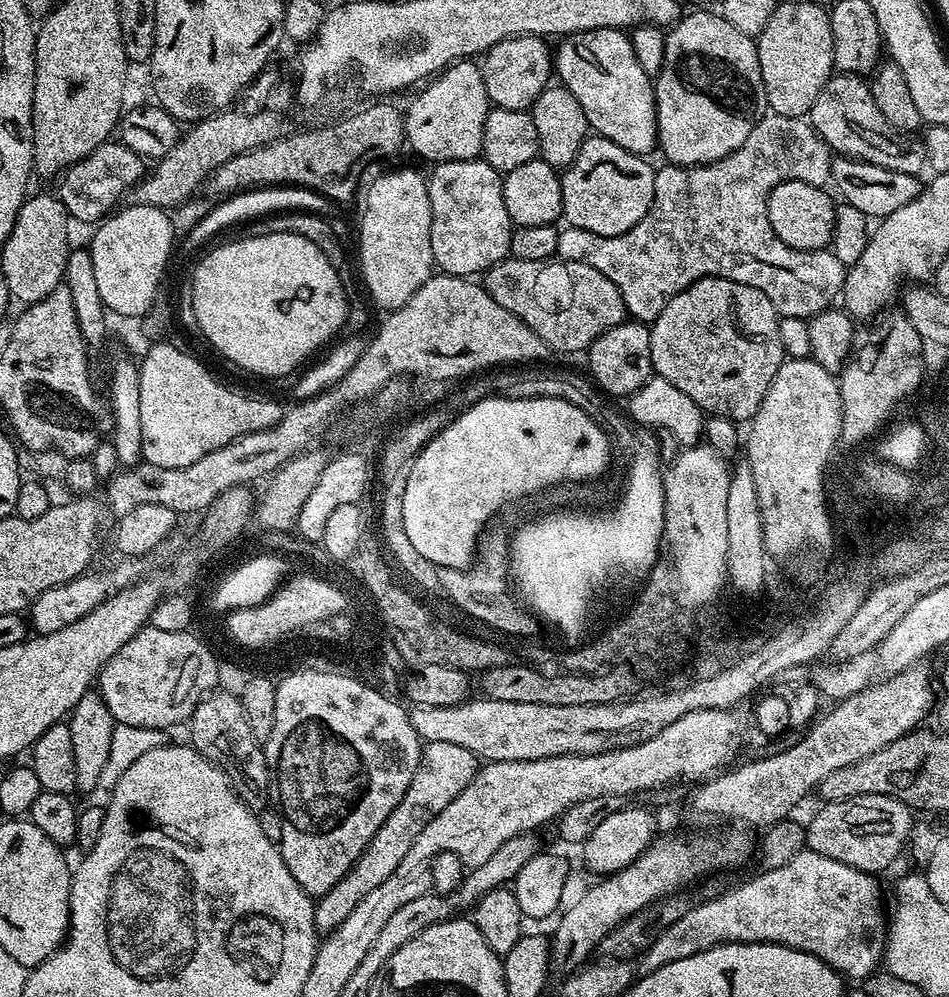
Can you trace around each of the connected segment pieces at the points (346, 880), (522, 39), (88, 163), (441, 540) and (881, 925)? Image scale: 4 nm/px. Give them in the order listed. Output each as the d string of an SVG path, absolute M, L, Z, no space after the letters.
M430 741L423 745L418 770L414 770L414 778L410 786L406 786L402 802L398 802L398 806L390 810L390 818L386 818L378 834L370 838L358 862L354 862L354 866L350 866L350 870L342 874L339 882L325 896L315 901L314 922L317 933L333 932L346 920L346 914L350 914L350 910L354 910L354 906L358 906L358 902L366 898L366 894L371 894L375 888L382 886L382 882L386 882L386 878L390 878L390 874L394 874L395 868L402 863L402 858L406 858L410 846L414 846L414 838L418 838L418 834L426 830L430 821L442 814L442 810L446 810L446 806L450 806L450 802L454 802L454 798L458 798L458 794L462 794L466 786L470 786L477 771L478 757L465 746L440 741Z
M512 36L508 40L498 42L487 52L483 53L480 73L486 82L486 94L495 107L519 112L531 109L532 103L542 94L544 88L549 87L554 76L554 52L549 41L542 36Z
M109 142L98 146L85 160L79 160L74 162L74 166L65 168L58 180L58 183L60 183L58 195L60 201L64 204L64 209L68 211L69 217L73 221L81 220L84 224L93 223L92 225L103 221L121 203L119 200L123 196L125 199L126 194L131 193L132 189L144 179L146 175L144 164L146 165L145 157L134 154L134 150L126 147L123 143Z
M493 394L487 399L480 400L471 408L465 408L455 422L437 434L416 455L416 461L412 463L412 469L406 478L406 490L402 494L402 526L406 530L406 538L410 538L410 546L414 546L414 550L418 550L418 554L422 554L422 558L426 558L431 564L440 568L467 569L473 563L476 542L480 532L485 530L486 525L493 519L491 516L503 504L508 504L511 500L523 501L525 497L532 495L533 492L539 491L540 488L550 487L554 483L562 483L567 480L592 480L600 477L610 465L608 454L610 455L608 436L582 410L578 410L578 406L553 396L509 400L506 396Z
M807 850L799 852L794 858L790 858L790 862L786 862L786 866L778 866L777 868L766 868L759 873L761 876L752 876L749 880L741 882L737 888L721 891L719 896L701 899L699 902L693 903L690 910L686 910L686 914L682 914L682 918L678 918L678 922L666 924L662 930L662 934L658 934L658 938L654 938L651 946L644 949L639 958L635 961L634 972L637 977L650 974L654 970L658 970L662 966L666 966L670 962L678 962L678 958L690 958L694 954L703 952L711 953L714 946L719 944L781 944L782 946L790 946L797 948L803 952L809 952L818 957L823 964L829 964L841 976L849 981L863 981L872 975L881 967L884 958L884 942L886 939L886 908L880 905L880 884L875 875L871 872L863 872L862 870L854 870L850 866L846 866L842 862L834 862L834 858L826 858L817 852L809 852Z

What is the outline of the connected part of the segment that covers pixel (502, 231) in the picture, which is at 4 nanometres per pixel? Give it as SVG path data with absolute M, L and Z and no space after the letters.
M483 158L474 160L445 160L437 163L427 177L432 221L430 222L430 246L435 267L449 276L476 278L499 264L508 256L510 238L514 227L510 214L506 214L506 202L502 198L504 185L501 173L495 172Z

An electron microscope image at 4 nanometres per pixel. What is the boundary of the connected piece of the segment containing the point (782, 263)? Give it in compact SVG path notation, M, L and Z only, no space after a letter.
M777 112L765 114L754 126L754 130L750 130L750 138L746 138L746 142L742 142L742 146L738 146L738 150L726 154L724 158L714 161L713 164L681 166L665 163L663 165L664 168L662 166L657 167L656 177L654 178L654 202L650 206L646 218L642 218L642 222L638 222L638 226L626 230L626 234L618 234L617 236L590 234L590 230L570 228L567 226L561 227L558 231L558 250L556 251L556 256L561 260L573 260L574 262L582 262L586 266L594 266L594 270L598 270L598 274L606 274L606 278L610 278L610 282L614 282L614 286L618 286L618 294L622 294L622 302L628 307L628 316L631 319L641 322L656 320L658 314L662 314L666 302L670 302L670 298L674 298L674 294L686 290L694 282L698 282L707 276L721 276L727 280L754 286L758 290L762 290L762 294L766 294L766 298L770 298L770 302L776 307L776 311L780 316L793 316L794 318L808 320L819 314L819 312L824 311L824 309L833 307L835 300L832 299L835 296L837 299L841 295L844 286L846 266L842 262L838 262L838 258L831 250L807 252L806 250L794 250L790 246L786 246L786 242L782 242L782 238L778 238L778 234L774 234L774 226L770 226L768 199L774 190L774 186L778 186L782 182L790 182L791 180L806 182L807 184L824 188L832 179L833 159L834 153L832 149L813 130L811 123L807 119L798 116L783 116Z

